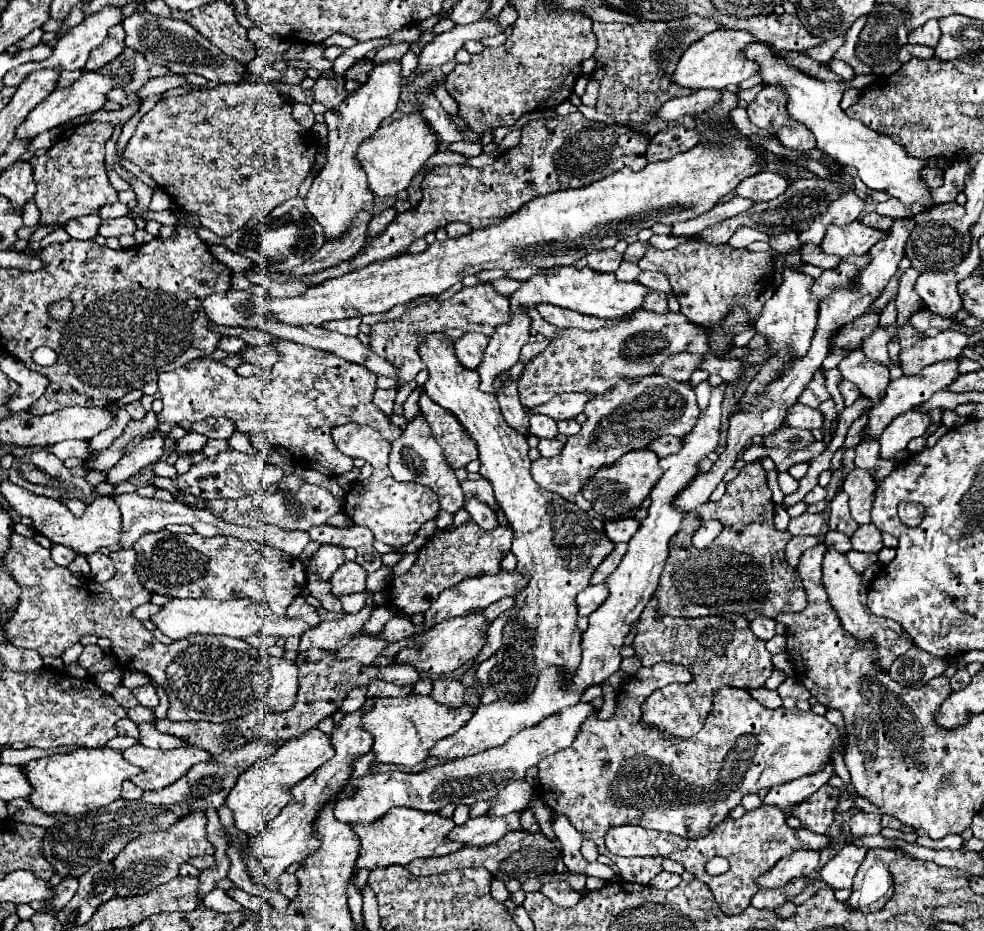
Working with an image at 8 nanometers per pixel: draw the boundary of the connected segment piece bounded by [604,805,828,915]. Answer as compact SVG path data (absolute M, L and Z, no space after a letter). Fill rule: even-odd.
M766 805L758 807L756 811L748 811L738 821L726 819L726 823L720 823L718 827L714 827L714 831L710 831L710 835L706 835L702 839L682 839L682 837L676 837L670 833L652 831L652 829L644 829L638 825L612 827L604 839L606 839L608 851L614 855L624 855L624 857L662 855L662 857L682 863L686 871L690 871L696 879L704 881L710 887L710 891L724 915L742 913L750 905L752 895L760 889L758 877L764 875L766 871L770 871L770 867L774 867L774 863L778 863L782 857L786 857L798 849L822 851L828 845L826 835L810 833L802 827L792 829L786 825L786 817L782 817L782 813L776 807L766 807ZM716 855L726 857L730 861L730 869L724 875L712 877L706 873L706 863Z

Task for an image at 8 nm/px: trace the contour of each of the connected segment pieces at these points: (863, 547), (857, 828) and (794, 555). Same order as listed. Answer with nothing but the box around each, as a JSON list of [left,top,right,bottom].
[[852,523,884,553],[850,811,880,837],[786,535,818,567]]

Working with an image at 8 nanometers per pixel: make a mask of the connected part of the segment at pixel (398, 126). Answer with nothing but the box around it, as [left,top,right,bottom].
[356,111,436,197]

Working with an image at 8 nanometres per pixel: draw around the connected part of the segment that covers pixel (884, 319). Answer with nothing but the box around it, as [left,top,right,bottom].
[880,299,898,327]

